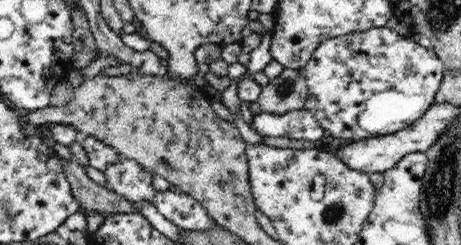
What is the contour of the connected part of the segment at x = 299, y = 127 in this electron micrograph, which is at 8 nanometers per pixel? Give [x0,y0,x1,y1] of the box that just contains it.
[252,109,324,141]

